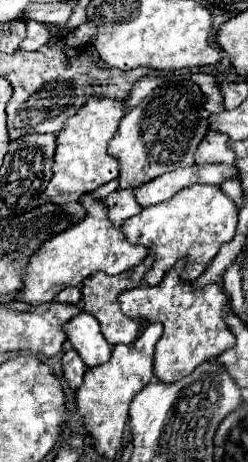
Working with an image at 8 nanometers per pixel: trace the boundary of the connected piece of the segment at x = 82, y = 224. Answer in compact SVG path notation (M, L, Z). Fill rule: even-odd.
M84 193L80 201L88 211L86 217L64 233L48 239L38 249L38 253L32 255L32 261L28 263L28 275L24 275L24 287L18 293L18 299L34 305L52 301L56 293L60 293L60 289L68 285L80 285L88 275L96 271L118 275L136 267L136 263L140 263L140 259L148 255L148 247L124 241L126 237L122 229L108 219L108 207L104 201L96 199L92 193Z

